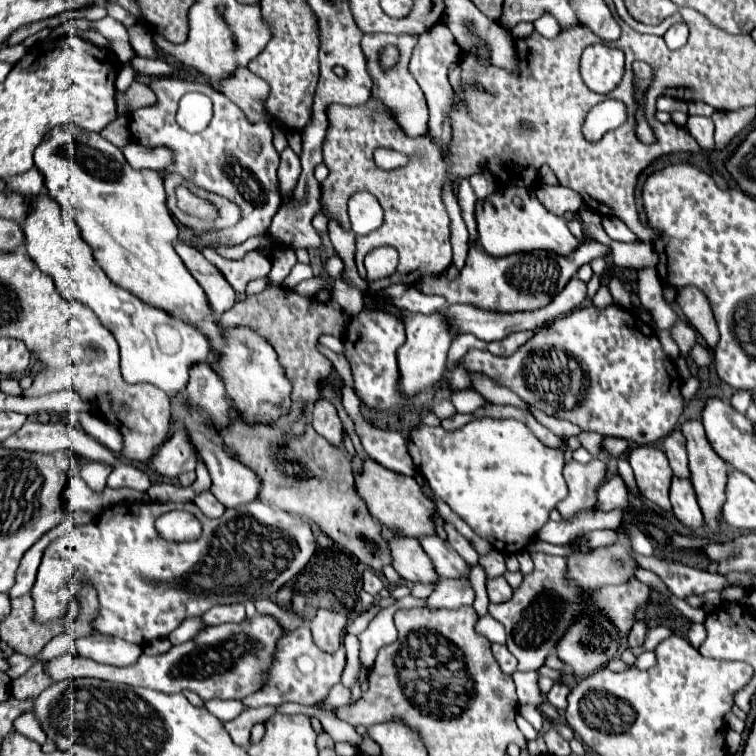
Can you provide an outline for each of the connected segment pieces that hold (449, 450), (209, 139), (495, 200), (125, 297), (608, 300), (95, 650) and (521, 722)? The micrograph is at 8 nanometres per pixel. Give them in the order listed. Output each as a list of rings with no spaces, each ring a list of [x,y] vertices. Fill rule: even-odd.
[[[478,418],[454,432],[446,432],[442,426],[418,424],[406,434],[406,444],[416,470],[426,478],[432,492],[502,554],[516,554],[524,550],[548,522],[556,504],[568,494],[562,478],[564,450],[538,442],[538,438],[534,438],[534,434],[530,434],[530,430],[526,430],[526,426],[518,420]]]
[[[160,78],[154,80],[154,94],[158,102],[148,108],[134,110],[130,114],[132,134],[138,144],[144,146],[168,146],[174,150],[176,164],[170,166],[170,172],[178,172],[194,184],[206,188],[208,192],[230,198],[240,210],[242,218],[234,228],[214,230],[200,236],[206,244],[240,244],[250,236],[262,234],[270,228],[274,214],[280,208],[280,180],[278,180],[278,162],[280,156],[272,146],[272,130],[268,122],[248,122],[244,112],[230,102],[224,94],[216,92],[210,84],[188,78]],[[186,92],[202,92],[214,102],[214,116],[210,126],[200,134],[182,132],[176,124],[178,102]]]
[[[506,186],[484,200],[476,202],[476,222],[478,222],[478,236],[482,248],[490,256],[508,256],[514,252],[528,252],[528,250],[554,250],[558,254],[570,254],[578,246],[576,238],[570,234],[564,218],[548,212],[540,200],[536,198],[532,188],[518,188]]]
[[[38,194],[38,196],[24,196],[24,198],[26,198],[26,204],[30,206],[30,210],[28,210],[30,214],[26,214],[26,218],[20,224],[22,232],[24,232],[26,254],[40,268],[40,272],[52,276],[58,286],[62,286],[64,280],[76,282],[72,296],[94,310],[94,314],[114,334],[114,338],[120,346],[122,378],[128,384],[138,384],[138,382],[154,384],[154,386],[162,388],[168,396],[174,396],[180,390],[184,390],[186,382],[188,382],[188,366],[192,362],[202,362],[208,358],[208,352],[210,352],[208,338],[192,324],[188,324],[164,310],[156,310],[154,306],[140,300],[136,294],[114,284],[104,274],[104,270],[94,262],[90,248],[86,246],[86,242],[82,242],[80,234],[78,234],[78,228],[76,228],[76,232],[64,230],[60,208],[50,196]],[[158,324],[168,324],[168,326],[174,326],[180,330],[182,346],[176,354],[164,354],[160,350],[156,334],[154,334],[154,328]]]
[[[600,288],[600,290],[596,292],[596,296],[592,298],[592,302],[594,302],[594,306],[598,306],[598,308],[604,308],[604,306],[608,306],[608,304],[614,304],[612,294],[610,294],[608,288]]]
[[[92,634],[86,638],[78,638],[76,646],[80,656],[102,662],[102,664],[114,664],[114,666],[130,666],[144,652],[142,646],[124,642],[108,634]]]
[[[520,713],[516,715],[516,724],[527,741],[535,740],[538,737],[538,732],[528,723]]]

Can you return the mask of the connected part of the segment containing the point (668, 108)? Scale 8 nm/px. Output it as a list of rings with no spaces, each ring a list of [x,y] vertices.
[[[660,96],[658,98],[658,110],[662,112],[674,112],[674,110],[680,110],[680,112],[688,112],[688,104],[678,100],[678,98],[670,98],[670,96]]]

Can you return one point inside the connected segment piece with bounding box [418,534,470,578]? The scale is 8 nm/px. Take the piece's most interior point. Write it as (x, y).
(447, 563)

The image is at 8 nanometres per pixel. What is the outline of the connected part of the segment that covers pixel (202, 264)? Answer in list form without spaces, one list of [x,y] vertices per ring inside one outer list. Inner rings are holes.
[[[178,242],[176,244],[176,252],[178,256],[184,260],[186,268],[190,270],[190,274],[196,278],[196,282],[202,286],[202,290],[206,292],[210,310],[220,316],[222,312],[230,310],[230,306],[234,306],[236,302],[236,292],[234,288],[226,282],[226,278],[222,278],[222,274],[218,274],[218,268],[212,266],[202,252],[198,252],[194,248],[194,244],[190,242]]]

